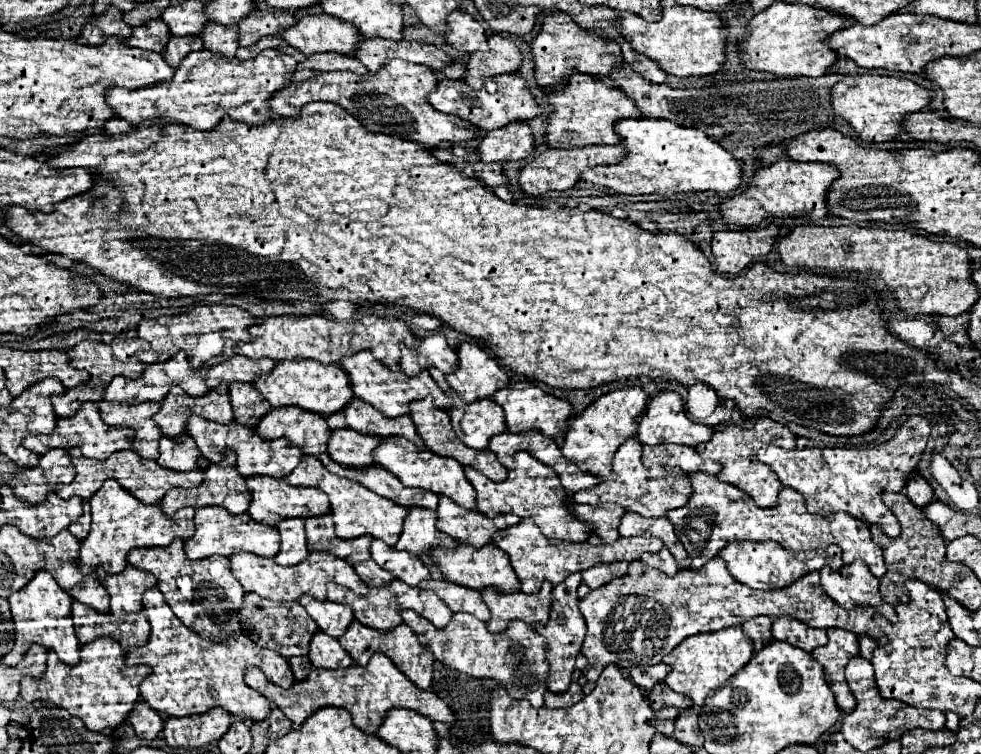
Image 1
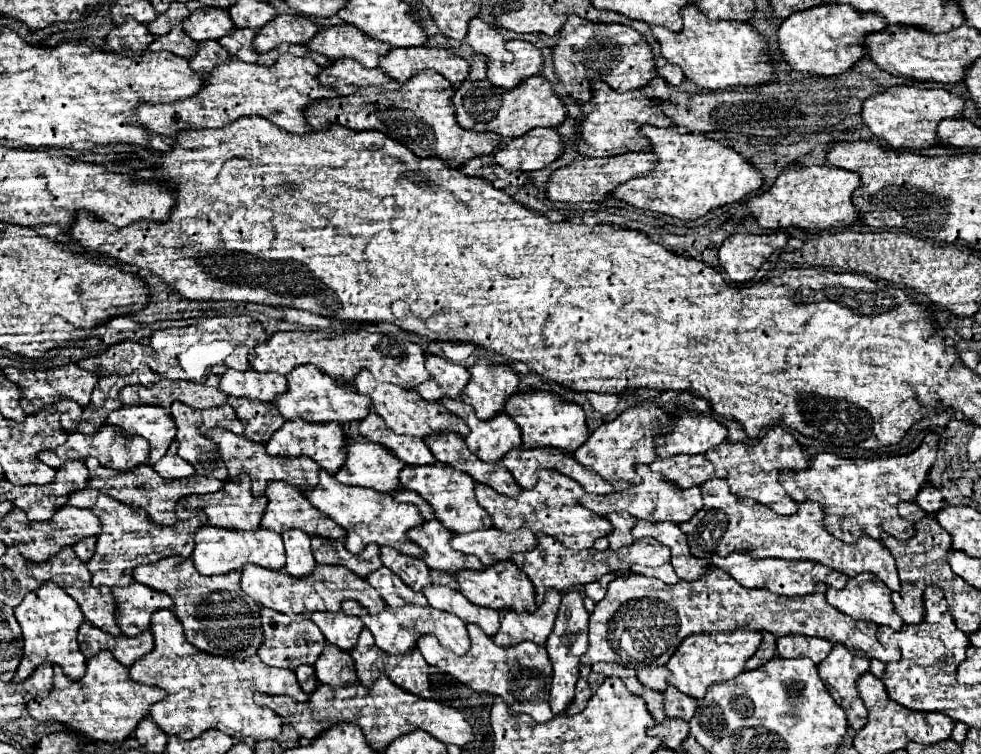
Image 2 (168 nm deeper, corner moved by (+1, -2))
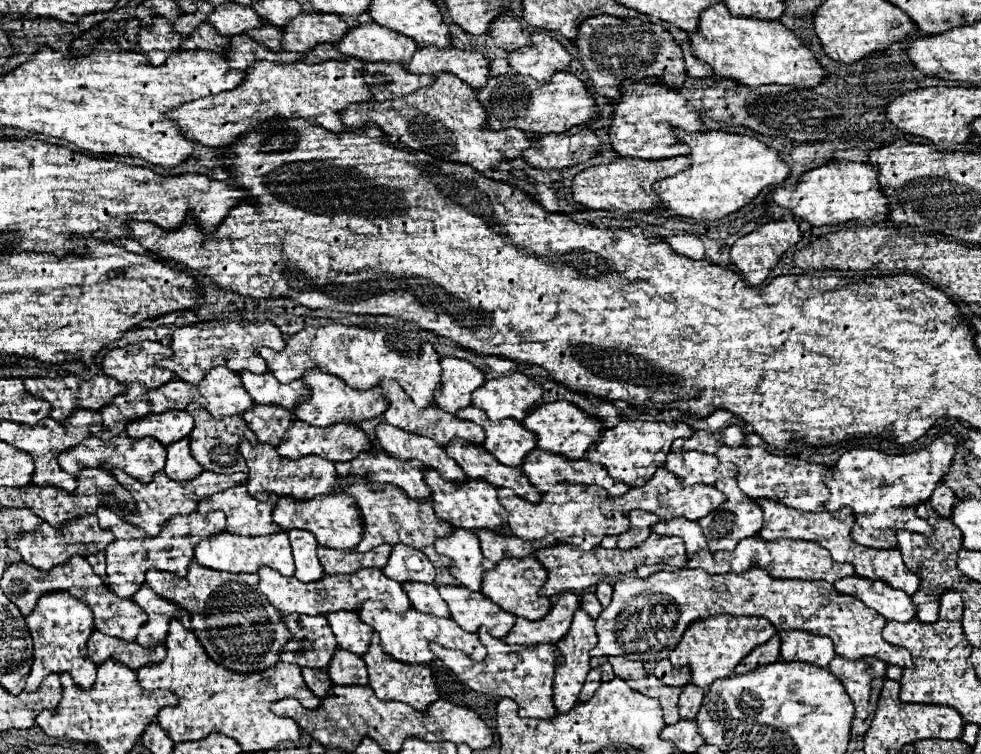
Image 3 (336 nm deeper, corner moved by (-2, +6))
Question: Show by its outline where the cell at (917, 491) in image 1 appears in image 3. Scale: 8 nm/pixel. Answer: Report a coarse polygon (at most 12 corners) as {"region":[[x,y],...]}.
{"region":[[940,483],[926,501],[940,517],[948,517],[956,495]]}

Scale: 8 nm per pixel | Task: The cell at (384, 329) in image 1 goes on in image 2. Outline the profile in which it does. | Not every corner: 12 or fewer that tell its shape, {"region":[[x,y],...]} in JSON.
{"region":[[353,331],[275,333],[251,367],[289,375],[315,365],[353,383],[415,389],[429,379],[419,345],[383,347],[385,335]]}

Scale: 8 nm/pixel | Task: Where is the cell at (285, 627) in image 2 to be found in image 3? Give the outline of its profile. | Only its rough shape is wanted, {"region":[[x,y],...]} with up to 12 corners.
{"region":[[324,615],[282,621],[292,637],[280,661],[328,667],[336,651]]}

